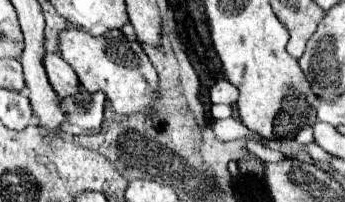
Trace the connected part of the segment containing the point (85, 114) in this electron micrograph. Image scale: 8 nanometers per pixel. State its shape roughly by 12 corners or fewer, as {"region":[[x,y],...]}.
{"region":[[104,93],[60,99],[62,133],[90,135],[102,127]]}

